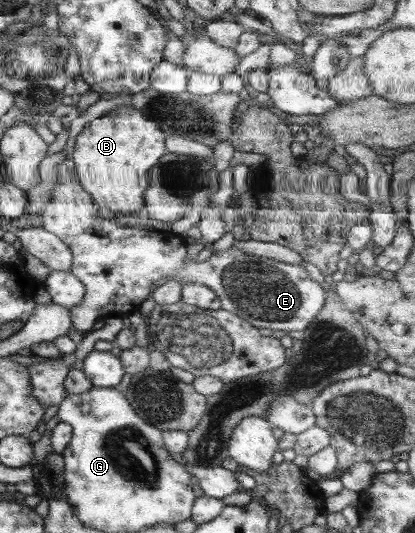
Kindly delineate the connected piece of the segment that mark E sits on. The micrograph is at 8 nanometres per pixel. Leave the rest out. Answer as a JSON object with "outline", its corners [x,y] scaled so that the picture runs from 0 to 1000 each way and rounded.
{"outline":[[[171,336],[171,340],[147,340],[142,338],[130,353],[123,356],[120,375],[106,381],[96,403],[101,407],[101,428],[111,432],[120,432],[125,439],[133,439],[133,445],[145,447],[152,454],[157,454],[176,475],[176,493],[169,497],[169,510],[178,514],[183,522],[198,531],[202,538],[207,538],[207,555],[200,557],[195,568],[186,570],[183,576],[166,578],[166,595],[169,595],[169,610],[176,617],[186,621],[195,621],[200,625],[219,621],[219,612],[229,602],[253,600],[263,595],[294,595],[316,589],[323,583],[333,583],[337,568],[345,568],[354,559],[364,557],[364,535],[378,527],[378,523],[388,523],[390,520],[407,520],[407,525],[434,527],[436,535],[455,535],[455,531],[480,535],[494,535],[499,542],[508,542],[523,553],[523,565],[533,568],[533,578],[537,582],[547,582],[552,587],[566,589],[571,595],[578,595],[590,606],[607,610],[617,615],[639,615],[653,617],[658,621],[684,621],[687,625],[696,621],[725,621],[740,614],[740,608],[747,606],[749,600],[769,587],[776,580],[776,572],[783,568],[783,537],[769,535],[761,527],[749,525],[745,518],[740,518],[740,510],[728,497],[696,497],[689,492],[675,492],[667,488],[648,488],[636,482],[619,482],[614,477],[595,477],[576,471],[573,467],[561,467],[554,463],[545,469],[530,471],[506,471],[499,477],[489,477],[487,480],[463,486],[460,493],[441,493],[446,490],[446,456],[441,456],[441,448],[436,448],[436,441],[419,439],[412,433],[378,433],[369,430],[342,430],[340,426],[306,426],[306,424],[282,424],[272,411],[248,411],[234,400],[234,390],[224,379],[222,370],[207,358],[200,358],[195,351],[190,351],[190,343],[181,340],[181,336]]]}

